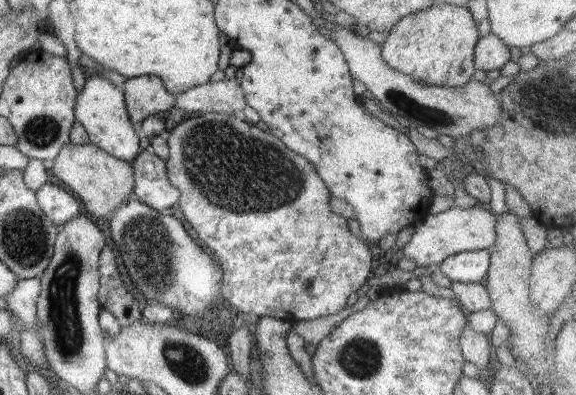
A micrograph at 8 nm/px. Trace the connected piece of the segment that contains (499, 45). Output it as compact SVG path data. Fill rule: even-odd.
M491 33L480 36L474 49L474 69L485 72L501 70L509 61L511 53L496 35Z

